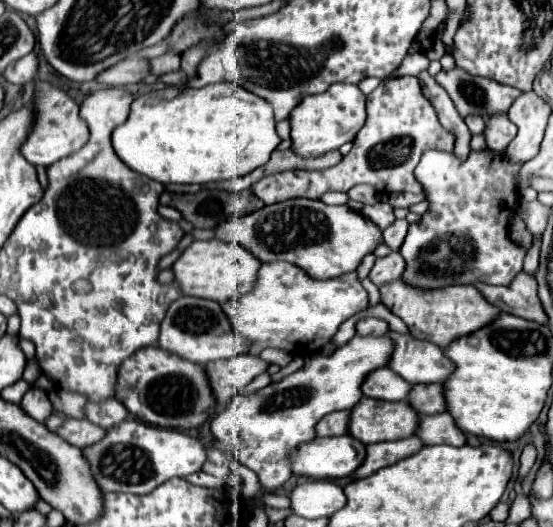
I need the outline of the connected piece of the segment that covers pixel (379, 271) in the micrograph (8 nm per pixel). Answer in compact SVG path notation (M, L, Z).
M390 252L388 256L376 260L374 268L370 270L370 280L376 286L382 286L392 280L398 280L404 274L404 270L406 270L406 262L400 256L400 252Z

